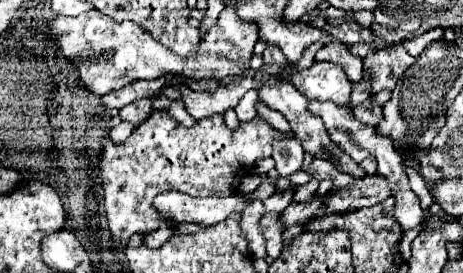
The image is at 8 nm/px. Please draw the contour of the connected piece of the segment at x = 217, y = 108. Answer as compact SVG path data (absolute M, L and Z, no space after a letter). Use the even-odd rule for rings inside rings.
M250 70L238 84L228 84L228 86L218 86L216 92L196 92L190 90L188 86L178 86L178 92L182 94L180 102L184 104L186 112L200 120L210 114L224 114L224 110L234 108L238 100L244 96L246 90L257 90L262 86L261 82L254 80L254 70ZM248 78L248 80L246 80Z

